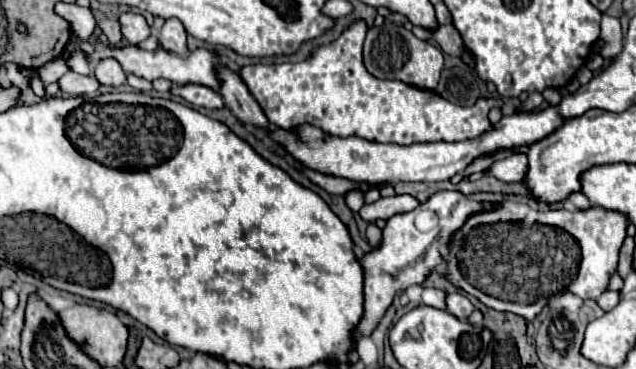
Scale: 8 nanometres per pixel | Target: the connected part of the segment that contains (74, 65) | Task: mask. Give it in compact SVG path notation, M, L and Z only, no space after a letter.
M69 45L69 49L73 49L73 51L75 51L75 53L73 53L73 57L67 61L69 69L73 69L75 73L81 73L81 75L91 75L91 65L87 63L85 53L83 53L83 51L79 51L75 45Z

